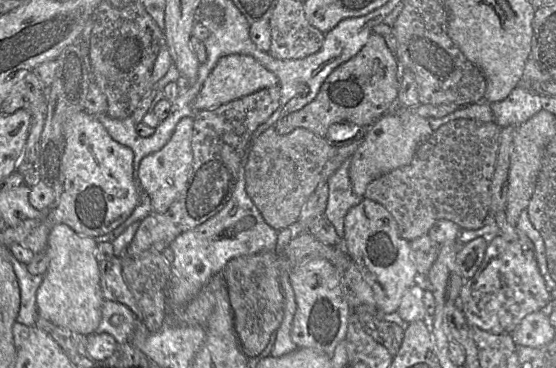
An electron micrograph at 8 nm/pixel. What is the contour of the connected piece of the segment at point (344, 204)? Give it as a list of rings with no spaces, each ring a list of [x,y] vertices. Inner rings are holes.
[[[351,158],[342,165],[328,179],[328,200],[324,216],[334,226],[338,236],[344,237],[344,219],[347,212],[358,203],[363,196],[354,193],[349,178]]]

